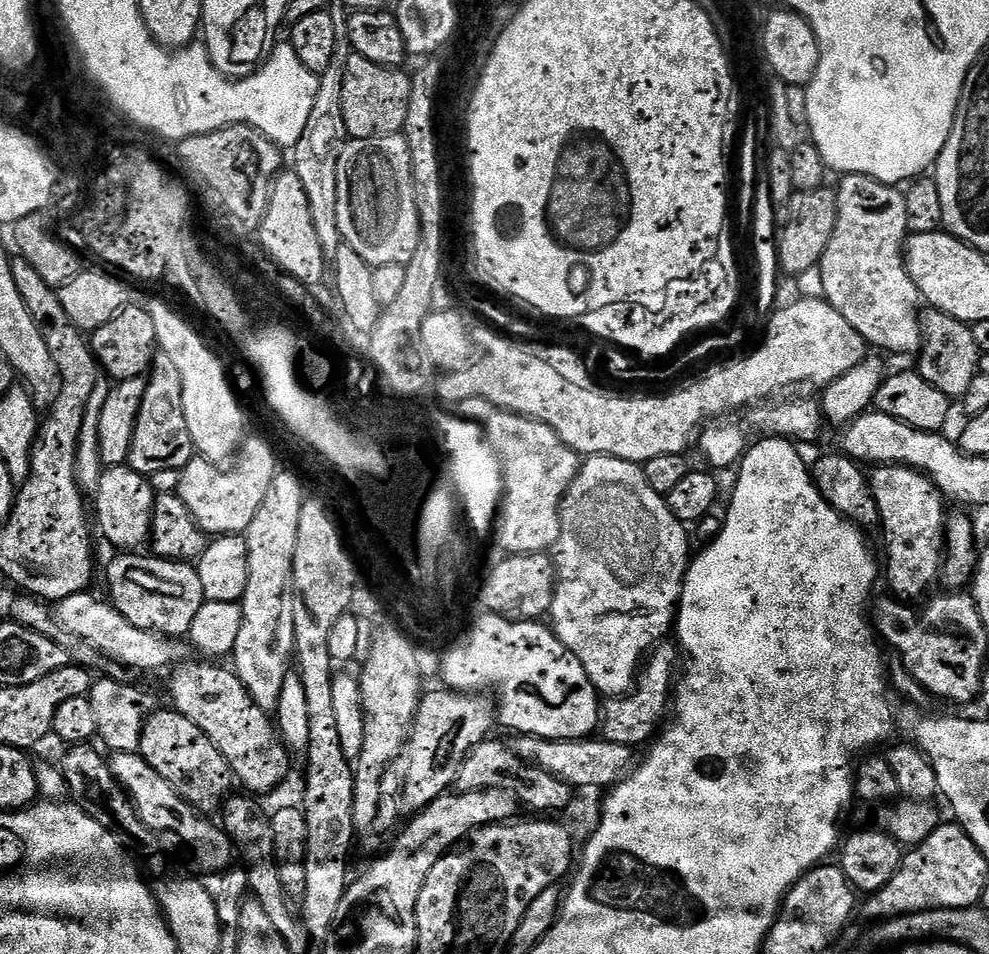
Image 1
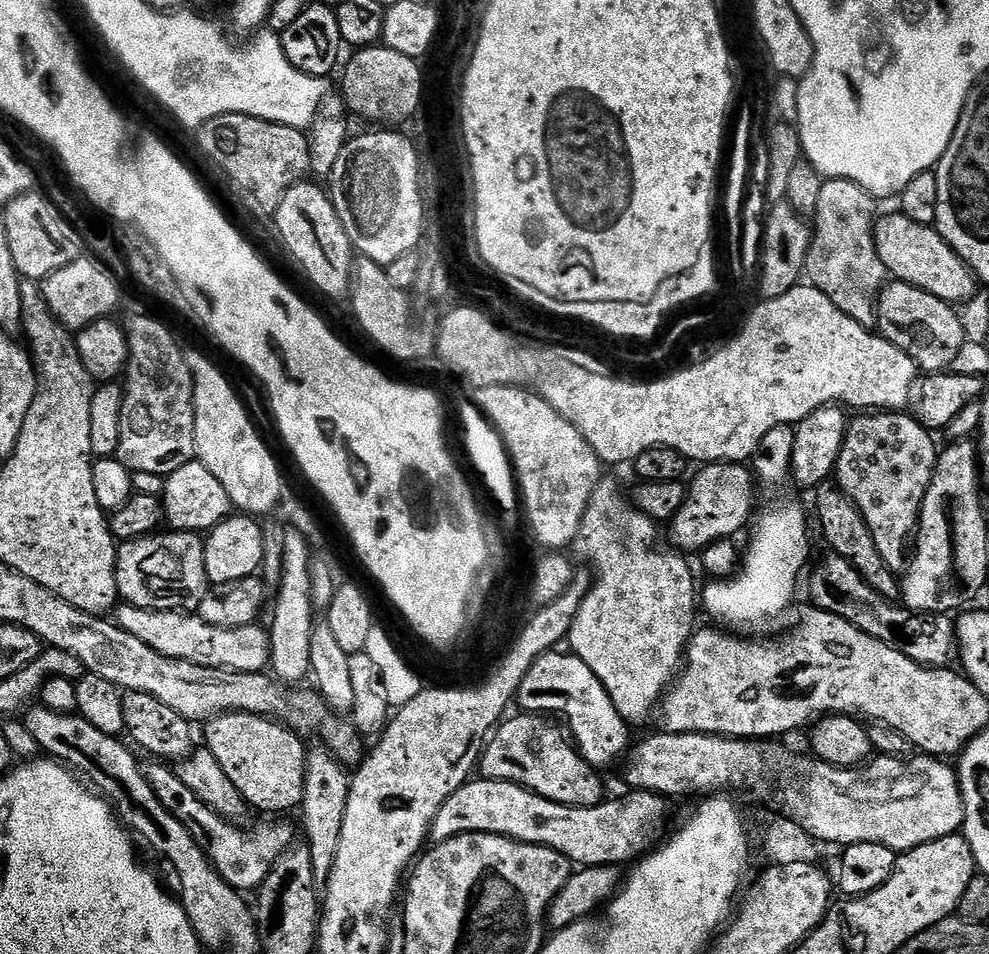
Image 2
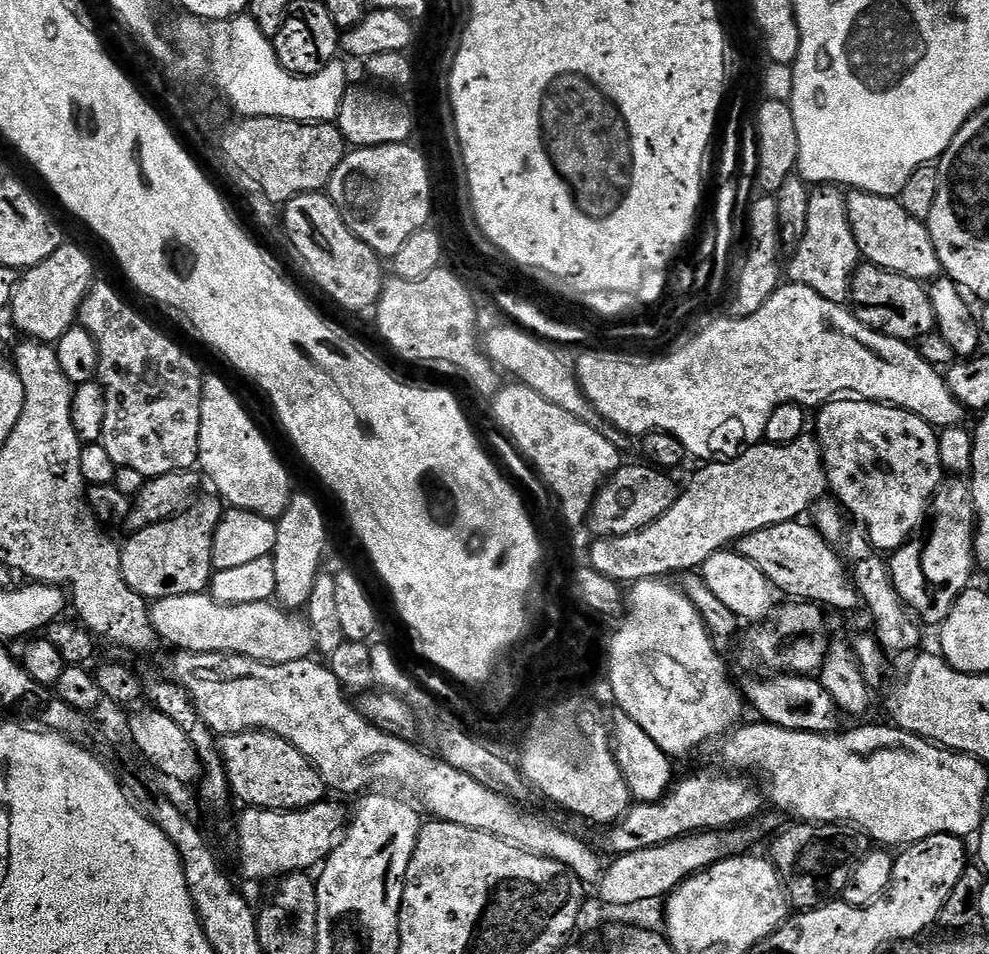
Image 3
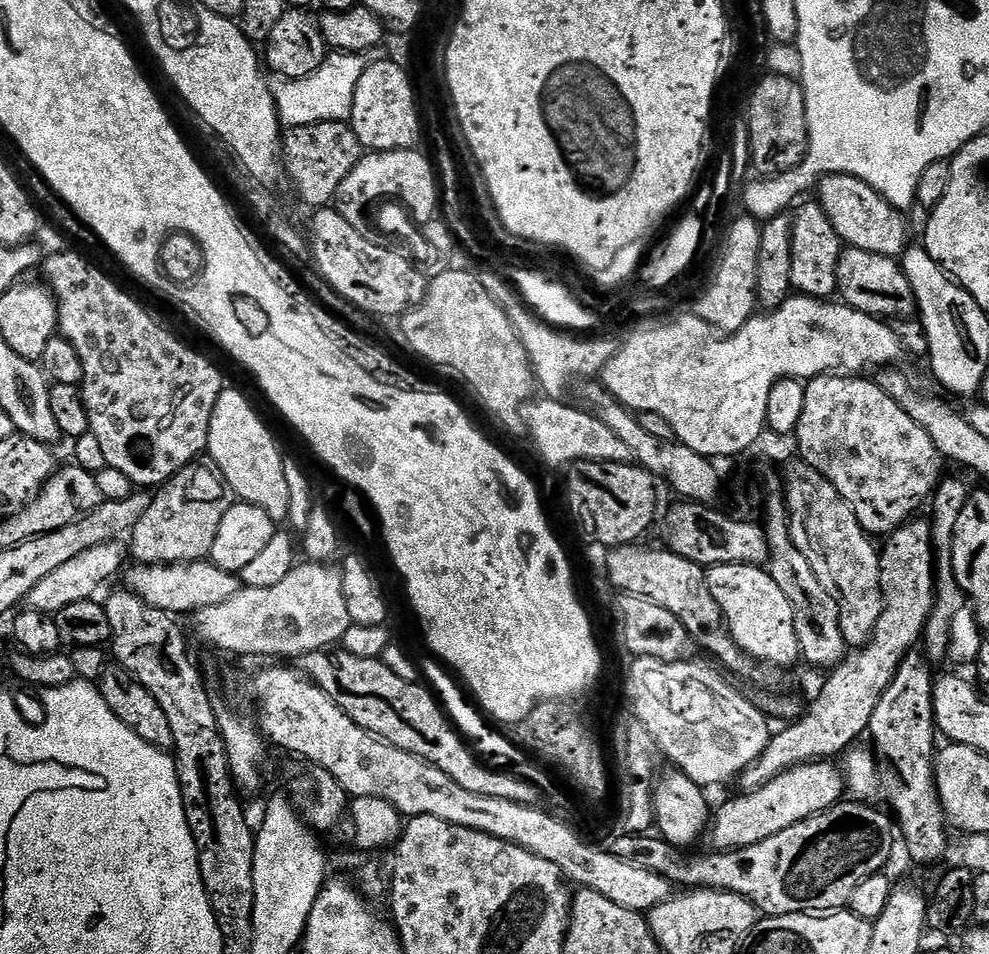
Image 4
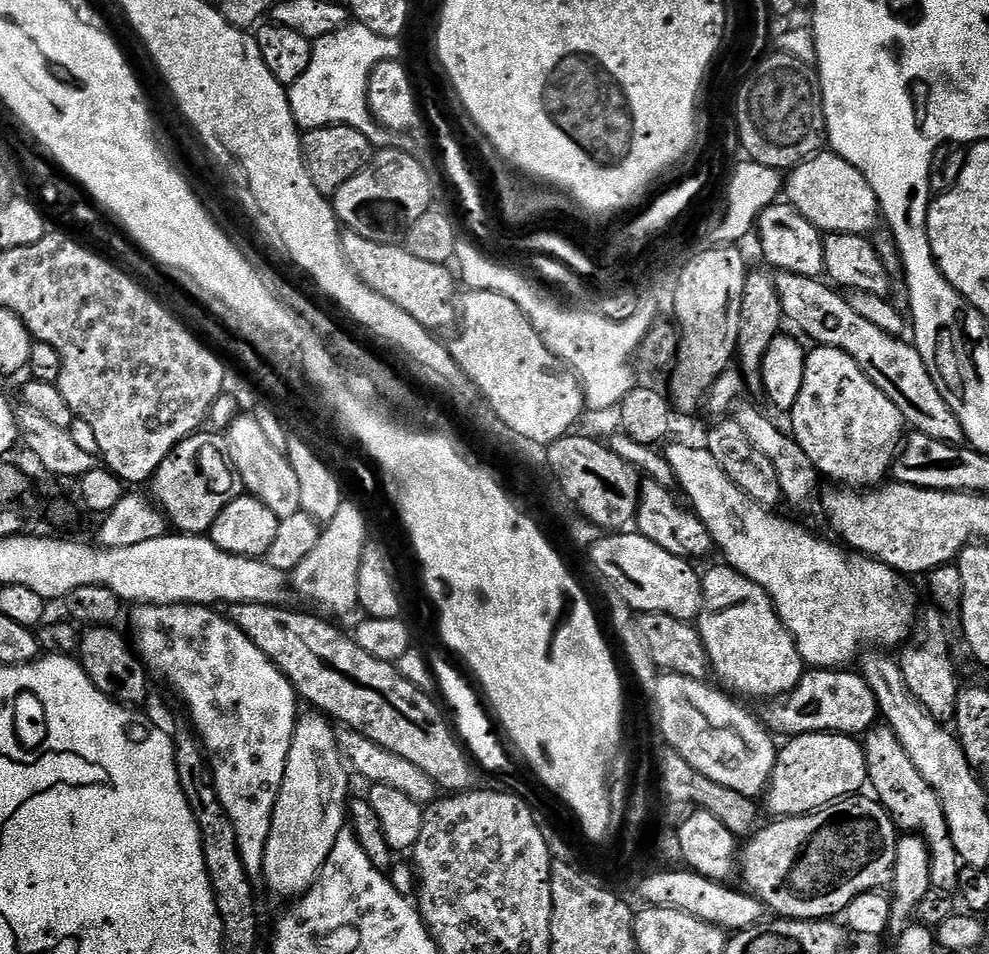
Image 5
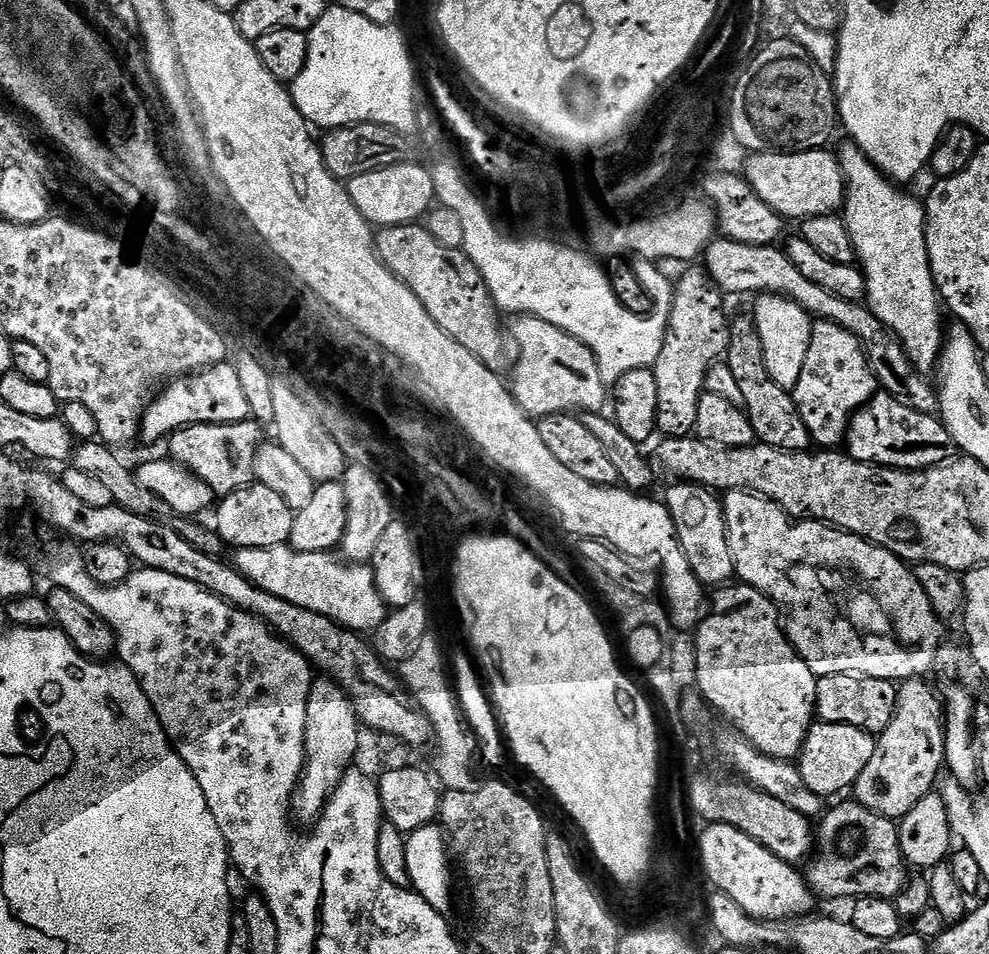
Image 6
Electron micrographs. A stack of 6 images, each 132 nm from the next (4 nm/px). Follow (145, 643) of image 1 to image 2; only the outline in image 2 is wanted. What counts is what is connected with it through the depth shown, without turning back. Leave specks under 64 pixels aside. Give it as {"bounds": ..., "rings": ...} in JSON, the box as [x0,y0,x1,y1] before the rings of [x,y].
{"bounds":[114,603,271,672],"rings":[[[121,603],[114,612],[115,623],[126,634],[134,634],[146,642],[158,654],[166,654],[175,660],[185,660],[207,668],[228,668],[232,672],[264,672],[269,667],[271,642],[269,633],[259,623],[241,628],[210,626],[199,614],[187,612],[155,612],[133,604]]]}

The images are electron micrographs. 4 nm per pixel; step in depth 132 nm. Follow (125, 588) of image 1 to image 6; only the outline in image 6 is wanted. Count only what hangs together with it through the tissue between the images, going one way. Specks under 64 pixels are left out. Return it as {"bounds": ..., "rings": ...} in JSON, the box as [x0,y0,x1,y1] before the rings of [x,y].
{"bounds":[167,418,265,498],"rings":[[[249,418],[237,424],[192,424],[189,428],[179,428],[167,441],[167,455],[188,471],[196,473],[202,483],[217,497],[223,498],[239,488],[253,483],[256,474],[256,456],[265,443],[265,429],[255,419]]]}

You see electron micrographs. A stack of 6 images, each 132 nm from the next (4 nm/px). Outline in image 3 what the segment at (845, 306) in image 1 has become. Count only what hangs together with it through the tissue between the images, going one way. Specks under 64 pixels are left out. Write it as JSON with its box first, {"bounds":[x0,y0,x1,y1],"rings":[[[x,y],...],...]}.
{"bounds":[786,184,862,304],"rings":[[[817,184],[812,188],[810,207],[806,210],[806,238],[802,238],[791,256],[792,261],[786,264],[786,276],[791,283],[810,286],[810,290],[835,304],[849,303],[852,279],[862,257],[858,242],[854,242],[854,230],[850,230],[848,197],[837,185]]]}

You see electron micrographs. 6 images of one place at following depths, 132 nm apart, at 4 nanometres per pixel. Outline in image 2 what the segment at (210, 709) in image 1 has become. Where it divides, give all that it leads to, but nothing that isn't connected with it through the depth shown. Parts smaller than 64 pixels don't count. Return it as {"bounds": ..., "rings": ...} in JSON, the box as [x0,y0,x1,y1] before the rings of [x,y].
{"bounds":[203,712,308,814],"rings":[[[225,712],[223,716],[213,716],[203,725],[203,743],[218,758],[222,770],[226,770],[230,782],[238,786],[238,794],[248,803],[249,809],[268,814],[288,814],[291,808],[299,809],[304,803],[304,787],[308,781],[308,754],[306,744],[293,729],[280,722],[273,722],[267,716],[255,716],[249,712]]]}

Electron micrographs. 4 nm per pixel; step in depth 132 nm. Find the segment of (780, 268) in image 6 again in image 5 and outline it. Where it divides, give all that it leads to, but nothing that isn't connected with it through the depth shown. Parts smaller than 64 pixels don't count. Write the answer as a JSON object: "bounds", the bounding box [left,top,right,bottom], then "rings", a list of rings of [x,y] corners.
{"bounds":[774,270,965,444],"rings":[[[781,270],[775,273],[774,279],[778,298],[782,298],[785,321],[801,328],[813,340],[813,345],[838,348],[850,354],[866,378],[870,378],[870,382],[874,382],[874,386],[878,386],[878,390],[882,390],[882,394],[898,406],[909,429],[930,434],[930,438],[938,438],[947,444],[965,443],[962,426],[950,406],[946,406],[942,390],[934,386],[934,378],[930,378],[930,370],[926,370],[926,362],[922,362],[922,354],[918,354],[915,343],[900,336],[891,336],[886,330],[874,326],[850,306],[847,295],[841,294],[823,279]]]}

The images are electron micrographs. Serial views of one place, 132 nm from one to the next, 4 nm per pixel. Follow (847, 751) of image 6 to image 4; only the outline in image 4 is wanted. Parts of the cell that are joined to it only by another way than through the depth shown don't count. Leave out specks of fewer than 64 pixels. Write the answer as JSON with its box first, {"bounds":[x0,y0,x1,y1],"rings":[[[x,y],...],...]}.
{"bounds":[710,762,846,852],"rings":[[[813,762],[800,764],[796,768],[778,774],[758,790],[744,792],[733,800],[728,800],[720,809],[715,809],[714,819],[710,824],[713,849],[728,852],[731,848],[754,846],[774,834],[782,834],[796,823],[801,823],[812,816],[834,807],[842,800],[846,792],[846,781],[843,771],[832,762]]]}

